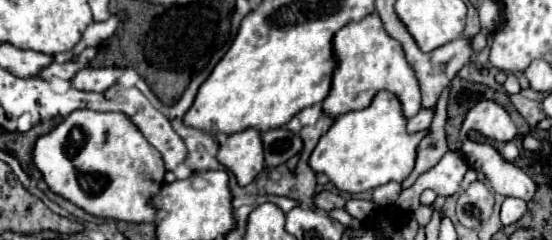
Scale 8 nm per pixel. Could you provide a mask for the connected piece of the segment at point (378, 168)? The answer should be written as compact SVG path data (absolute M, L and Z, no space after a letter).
M380 91L368 109L344 113L332 123L314 147L308 165L316 173L324 173L340 191L348 193L376 189L388 181L402 183L414 167L416 147L424 135L426 133L408 135L398 99L390 91Z

